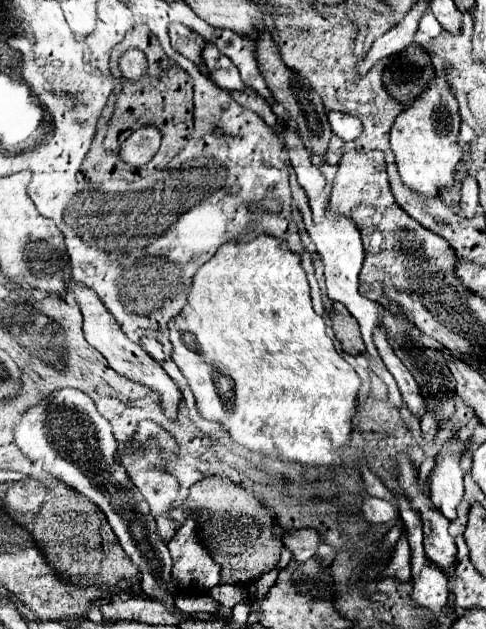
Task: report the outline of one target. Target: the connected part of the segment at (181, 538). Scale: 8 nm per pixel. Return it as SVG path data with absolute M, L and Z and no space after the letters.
M188 514L176 536L168 544L172 572L180 586L190 592L204 592L220 584L220 564L208 554L196 534L196 514Z

